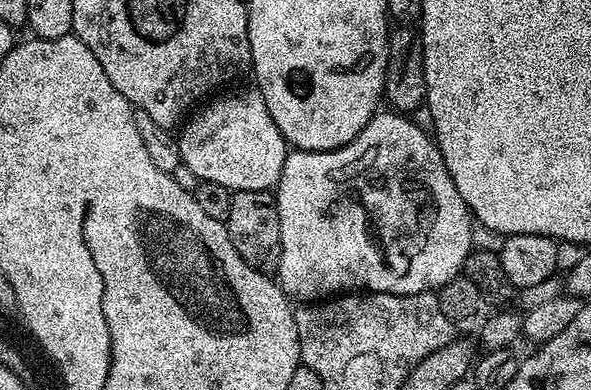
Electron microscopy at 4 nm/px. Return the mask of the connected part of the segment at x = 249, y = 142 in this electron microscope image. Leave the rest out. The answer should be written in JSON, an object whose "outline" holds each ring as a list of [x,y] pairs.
{"outline":[[[250,88],[239,94],[217,98],[210,100],[215,102],[207,101],[181,127],[182,134],[177,135],[181,165],[190,169],[195,179],[224,184],[224,188],[232,192],[277,187],[288,153],[288,143],[280,128],[276,128],[276,120],[272,120],[272,112],[268,112],[264,96],[258,89]]]}

